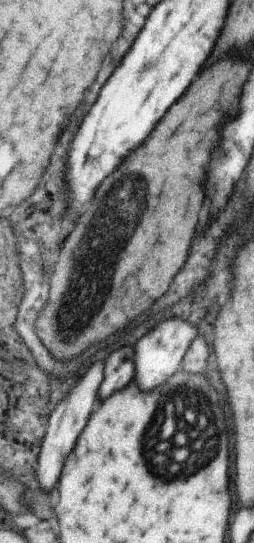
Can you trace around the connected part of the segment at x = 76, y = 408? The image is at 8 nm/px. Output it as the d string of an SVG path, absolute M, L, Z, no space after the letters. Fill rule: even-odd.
M96 361L88 368L87 372L82 377L77 379L77 382L67 391L67 395L59 404L51 411L47 430L41 446L37 449L39 456L39 466L37 469L37 478L44 489L49 490L53 485L57 484L60 477L64 460L67 455L73 450L76 438L79 436L83 426L89 420L89 414L95 406L98 390L101 386L101 380L104 378L105 361Z

